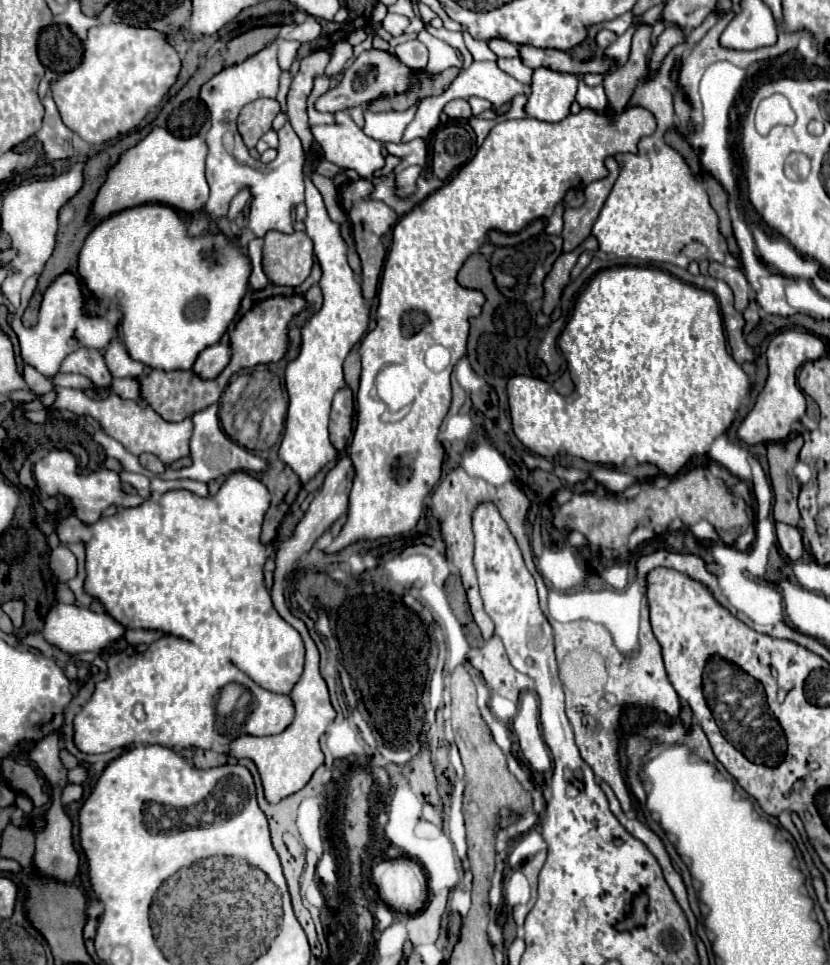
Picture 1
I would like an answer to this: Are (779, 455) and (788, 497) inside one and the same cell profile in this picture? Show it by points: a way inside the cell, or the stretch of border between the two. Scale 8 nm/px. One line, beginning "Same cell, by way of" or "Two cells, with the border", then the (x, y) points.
Same cell, by way of (786, 495)

